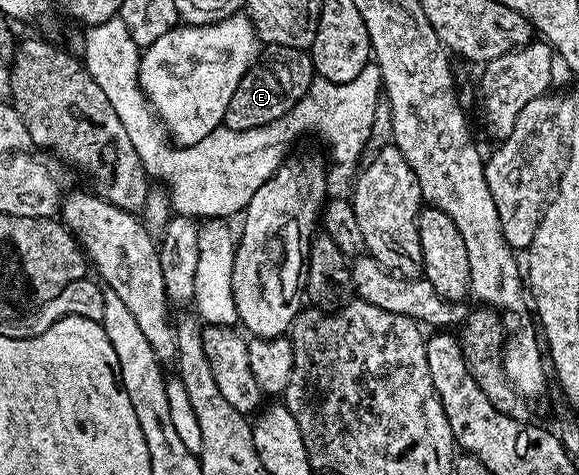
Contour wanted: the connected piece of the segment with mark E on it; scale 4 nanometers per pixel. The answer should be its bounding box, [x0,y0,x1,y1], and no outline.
[223,46,315,130]

